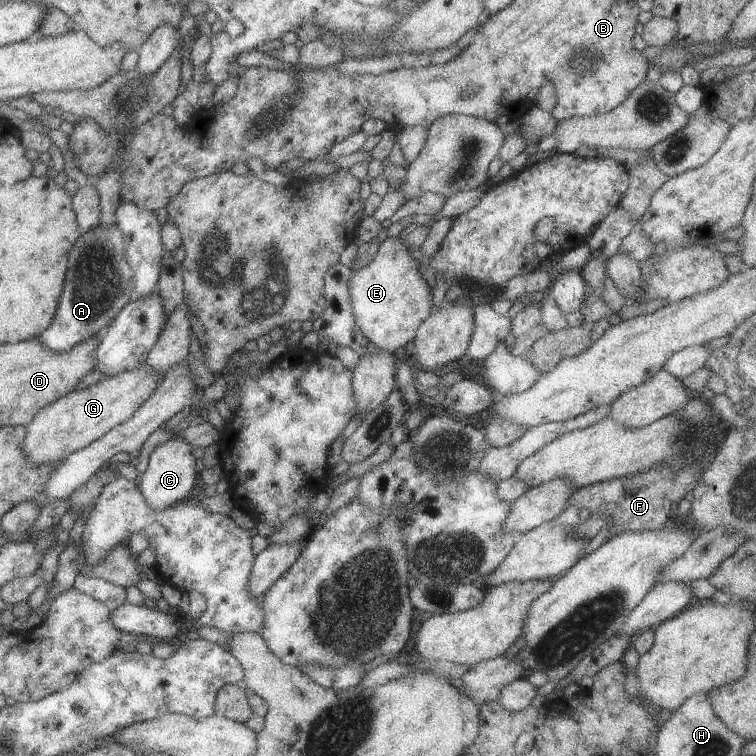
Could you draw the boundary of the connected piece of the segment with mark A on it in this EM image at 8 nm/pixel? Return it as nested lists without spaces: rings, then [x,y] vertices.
[[[100,223],[96,226],[96,230],[92,228],[92,232],[86,232],[84,236],[80,236],[69,253],[67,266],[65,284],[56,317],[53,319],[52,325],[39,337],[42,346],[50,352],[68,352],[76,347],[76,344],[82,344],[95,335],[101,335],[115,320],[118,312],[121,312],[124,306],[134,300],[132,296],[132,278],[134,275],[124,256],[122,230],[116,224],[104,226]]]

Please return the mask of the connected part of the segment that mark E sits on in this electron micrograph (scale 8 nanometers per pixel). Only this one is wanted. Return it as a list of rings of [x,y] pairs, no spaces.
[[[388,237],[380,244],[374,260],[362,270],[354,271],[348,284],[356,328],[360,328],[367,342],[390,354],[395,354],[400,347],[410,345],[420,324],[434,310],[432,287],[423,280],[420,266],[410,256],[410,252],[400,237]]]

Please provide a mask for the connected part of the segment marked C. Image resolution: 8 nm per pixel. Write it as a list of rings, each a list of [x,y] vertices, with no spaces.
[[[174,435],[152,452],[148,469],[137,479],[138,488],[150,510],[160,512],[164,508],[170,508],[186,500],[193,488],[198,486],[199,479],[195,468],[197,459],[192,455],[192,449],[184,438]]]

